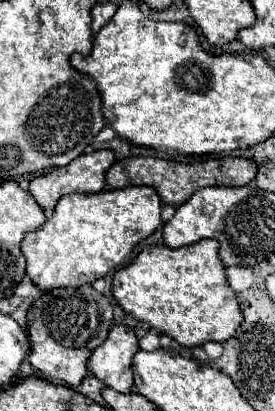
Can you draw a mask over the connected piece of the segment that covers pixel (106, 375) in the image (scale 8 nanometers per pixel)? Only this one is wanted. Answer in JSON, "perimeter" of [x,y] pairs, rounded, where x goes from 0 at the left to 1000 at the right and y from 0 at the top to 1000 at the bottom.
{"perimeter":[[[415,793],[393,822],[320,866],[313,895],[378,939],[429,954],[480,954],[480,871],[502,856],[502,822],[465,793]]]}

